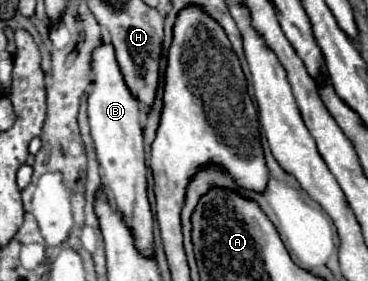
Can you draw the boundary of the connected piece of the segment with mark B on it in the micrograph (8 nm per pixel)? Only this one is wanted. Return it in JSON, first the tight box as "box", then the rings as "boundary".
{"box":[88,42,154,254],"boundary":[[[102,42],[92,52],[92,76],[94,90],[88,94],[88,118],[90,130],[100,162],[102,184],[112,196],[118,212],[124,216],[128,226],[136,236],[136,248],[142,254],[154,254],[152,250],[152,212],[146,196],[146,164],[144,164],[144,140],[140,126],[140,110],[138,100],[126,86],[122,78],[122,70],[116,62],[114,46],[110,42]]]}

